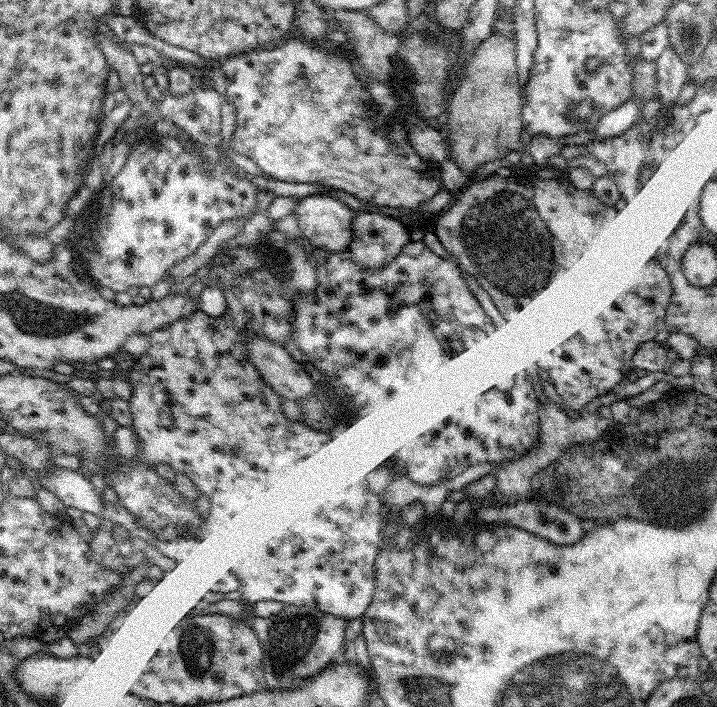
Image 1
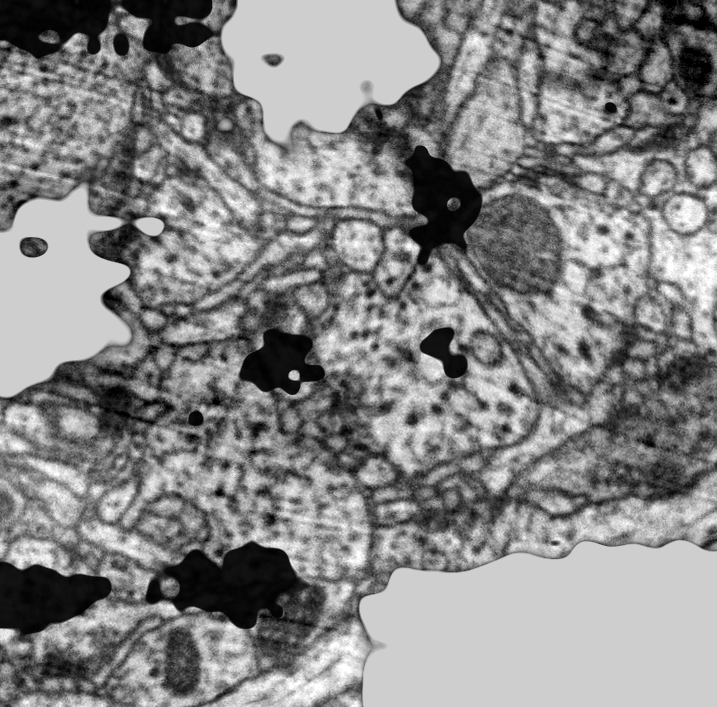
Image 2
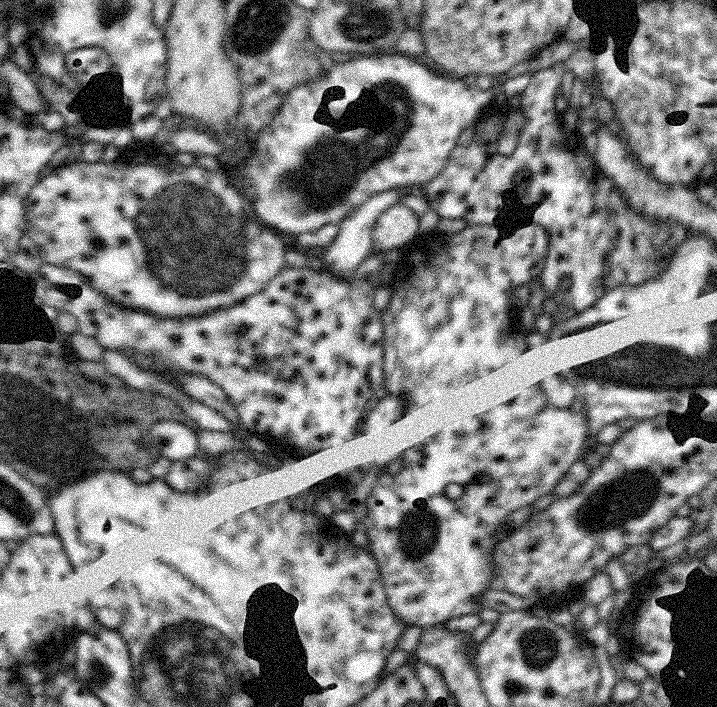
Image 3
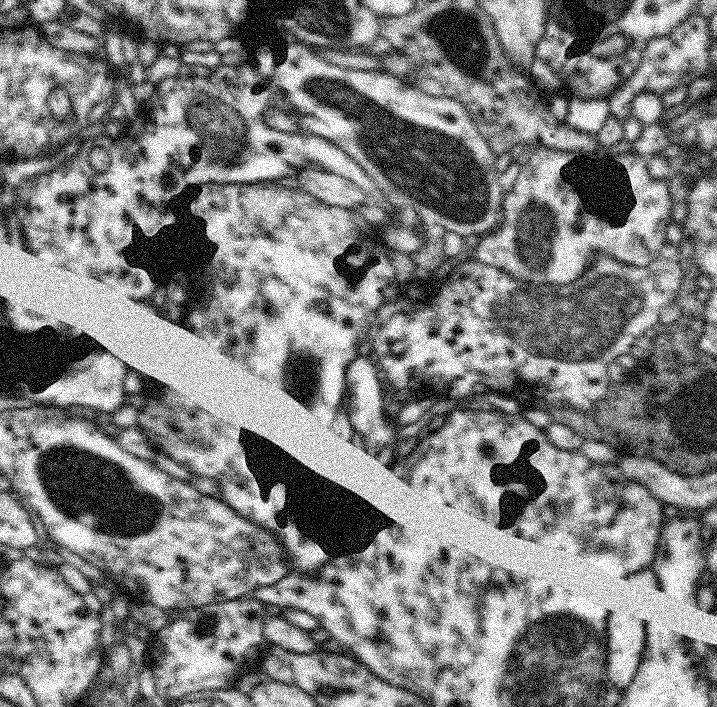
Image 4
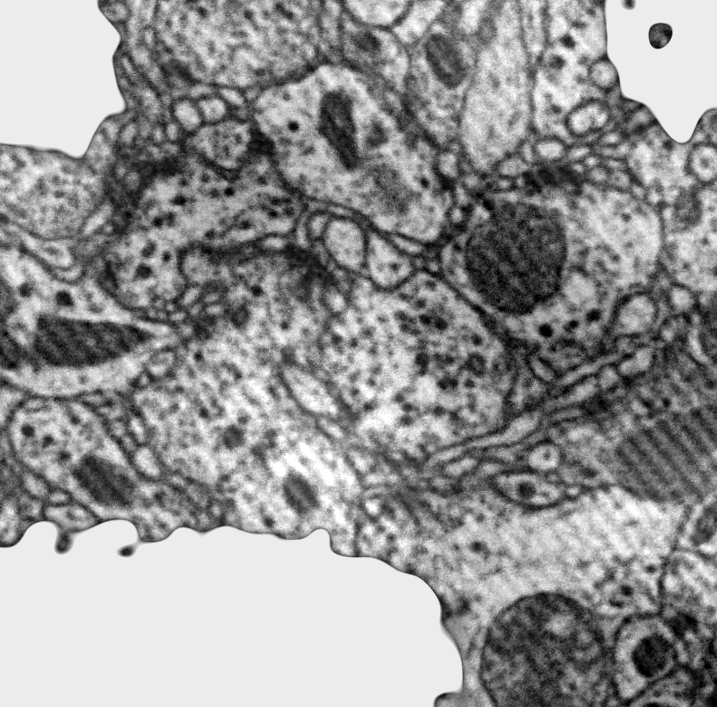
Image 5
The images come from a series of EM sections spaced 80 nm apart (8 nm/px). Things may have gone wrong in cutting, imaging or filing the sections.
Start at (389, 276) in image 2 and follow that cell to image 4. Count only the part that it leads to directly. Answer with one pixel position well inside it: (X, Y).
(214, 133)

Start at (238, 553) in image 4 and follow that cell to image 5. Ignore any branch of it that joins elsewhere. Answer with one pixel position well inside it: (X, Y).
(66, 442)

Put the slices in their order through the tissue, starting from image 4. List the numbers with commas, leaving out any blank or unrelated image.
4, 3, 5, 1, 2

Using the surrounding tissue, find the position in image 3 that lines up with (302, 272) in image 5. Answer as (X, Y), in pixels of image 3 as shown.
(428, 264)

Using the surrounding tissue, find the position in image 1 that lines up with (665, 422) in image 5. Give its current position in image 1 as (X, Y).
(674, 450)

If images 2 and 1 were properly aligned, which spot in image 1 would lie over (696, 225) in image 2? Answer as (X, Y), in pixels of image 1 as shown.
(711, 281)

